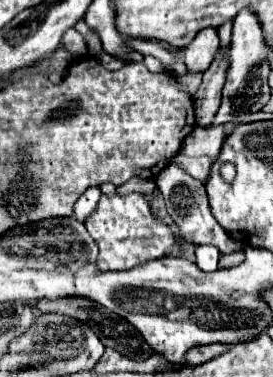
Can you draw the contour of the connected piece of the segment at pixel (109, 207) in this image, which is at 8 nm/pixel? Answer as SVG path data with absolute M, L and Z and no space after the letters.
M101 195L95 211L85 219L87 231L99 245L99 269L101 271L123 271L135 265L153 261L163 257L171 247L177 245L175 235L171 235L169 227L159 221L149 205L149 201L139 195Z

